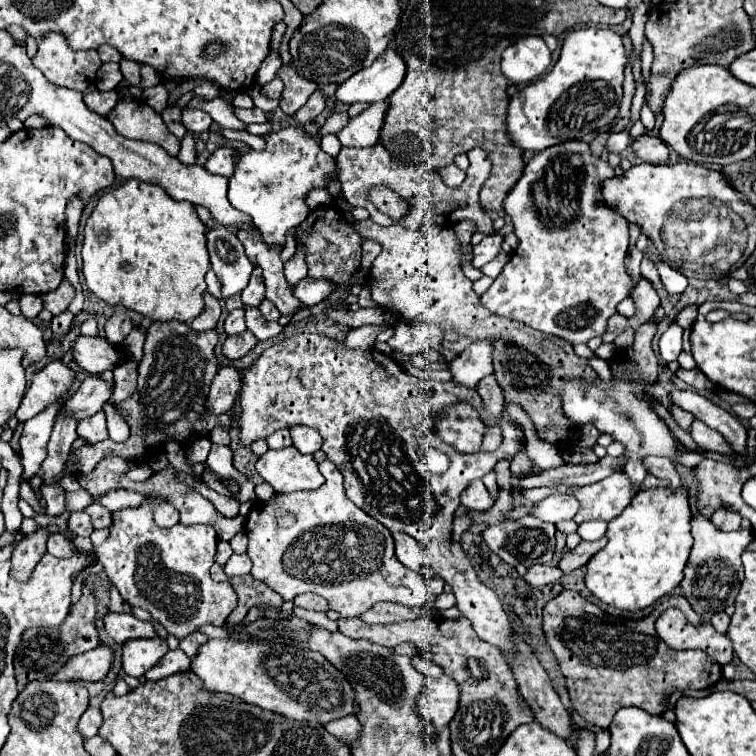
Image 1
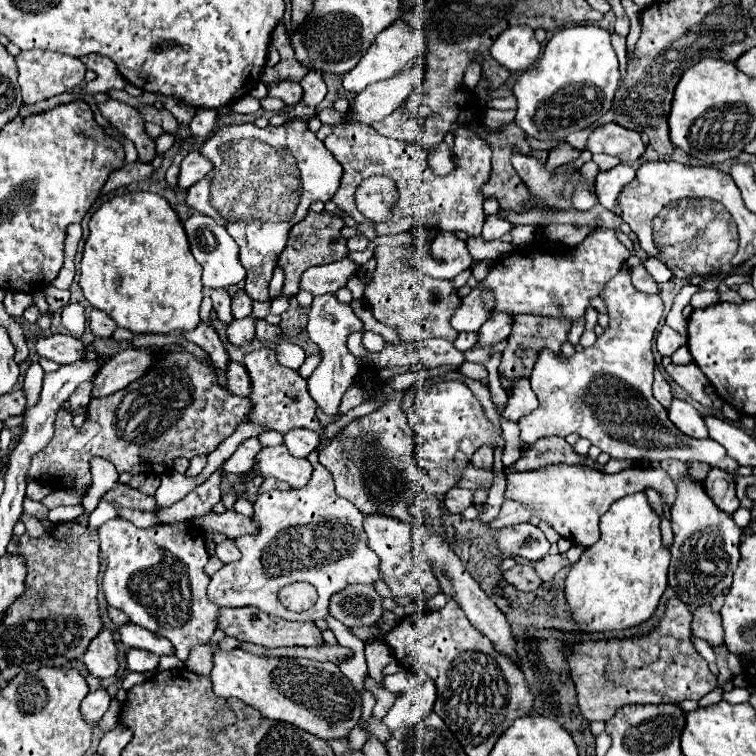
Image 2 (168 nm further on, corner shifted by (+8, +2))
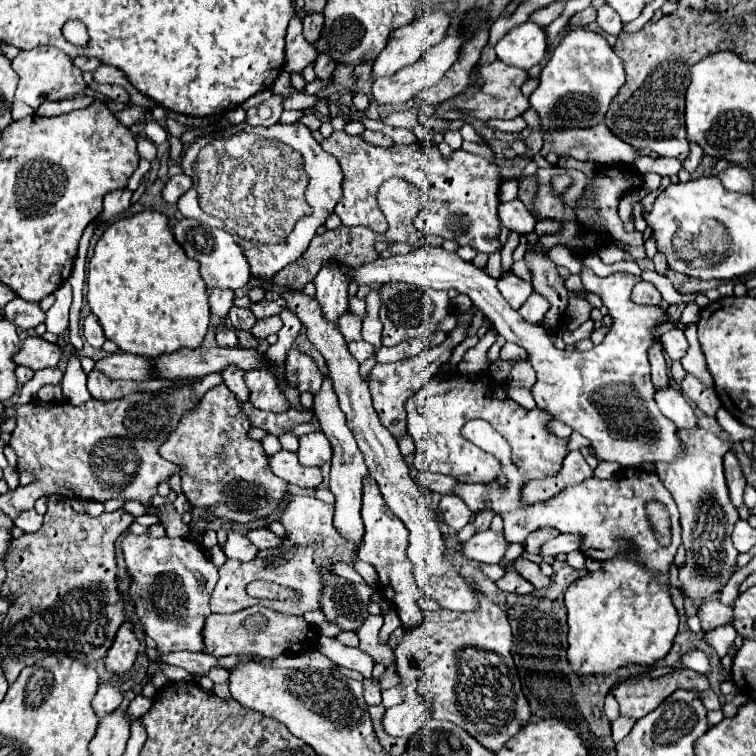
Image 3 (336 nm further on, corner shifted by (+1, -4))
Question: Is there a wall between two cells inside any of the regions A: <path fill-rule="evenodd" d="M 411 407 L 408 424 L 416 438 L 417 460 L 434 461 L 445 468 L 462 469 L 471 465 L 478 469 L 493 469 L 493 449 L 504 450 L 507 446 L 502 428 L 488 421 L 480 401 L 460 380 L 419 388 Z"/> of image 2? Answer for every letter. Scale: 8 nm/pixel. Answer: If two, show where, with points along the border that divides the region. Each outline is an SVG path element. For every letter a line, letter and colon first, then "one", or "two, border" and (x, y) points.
A: two, border (492, 450), (487, 445), (481, 447), (470, 458), (470, 464)

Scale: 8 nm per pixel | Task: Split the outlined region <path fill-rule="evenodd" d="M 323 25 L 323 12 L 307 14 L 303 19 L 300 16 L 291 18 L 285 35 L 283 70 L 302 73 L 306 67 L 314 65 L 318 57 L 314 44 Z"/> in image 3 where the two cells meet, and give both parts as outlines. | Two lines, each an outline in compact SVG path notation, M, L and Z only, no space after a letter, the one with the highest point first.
M316 12L307 14L305 18L302 19L302 32L308 43L315 44L319 34L321 34L321 28L324 25L324 13Z
M294 16L289 21L285 35L285 60L283 70L289 73L302 73L306 67L314 65L318 52L312 43L306 41L302 32L302 19Z

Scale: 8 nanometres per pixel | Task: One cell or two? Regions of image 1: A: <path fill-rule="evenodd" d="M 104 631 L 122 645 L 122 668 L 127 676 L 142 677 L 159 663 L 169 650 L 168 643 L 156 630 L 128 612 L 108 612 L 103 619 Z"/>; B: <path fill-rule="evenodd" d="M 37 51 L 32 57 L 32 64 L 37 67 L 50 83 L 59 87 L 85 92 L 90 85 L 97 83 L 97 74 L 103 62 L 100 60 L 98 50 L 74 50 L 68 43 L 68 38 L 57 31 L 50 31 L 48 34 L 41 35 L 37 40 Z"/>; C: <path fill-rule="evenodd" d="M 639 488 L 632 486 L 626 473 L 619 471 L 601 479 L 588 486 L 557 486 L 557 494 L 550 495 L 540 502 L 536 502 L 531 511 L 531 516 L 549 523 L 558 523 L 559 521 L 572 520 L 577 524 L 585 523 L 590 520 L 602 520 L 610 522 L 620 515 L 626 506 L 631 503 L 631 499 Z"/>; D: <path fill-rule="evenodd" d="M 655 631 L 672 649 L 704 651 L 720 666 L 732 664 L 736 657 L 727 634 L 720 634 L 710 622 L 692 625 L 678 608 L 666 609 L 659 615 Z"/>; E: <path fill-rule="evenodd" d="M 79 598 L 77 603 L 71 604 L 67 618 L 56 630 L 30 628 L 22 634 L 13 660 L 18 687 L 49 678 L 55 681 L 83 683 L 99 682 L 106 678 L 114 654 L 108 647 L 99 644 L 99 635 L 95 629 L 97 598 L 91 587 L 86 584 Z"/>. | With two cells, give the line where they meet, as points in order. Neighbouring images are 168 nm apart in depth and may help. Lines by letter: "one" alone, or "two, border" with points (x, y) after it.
A: two, border (156, 636), (131, 638), (121, 644)
B: one
C: two, border (558, 493), (570, 493), (579, 502), (579, 509), (573, 519)
D: one
E: two, border (99, 645), (87, 651), (74, 654), (49, 677)

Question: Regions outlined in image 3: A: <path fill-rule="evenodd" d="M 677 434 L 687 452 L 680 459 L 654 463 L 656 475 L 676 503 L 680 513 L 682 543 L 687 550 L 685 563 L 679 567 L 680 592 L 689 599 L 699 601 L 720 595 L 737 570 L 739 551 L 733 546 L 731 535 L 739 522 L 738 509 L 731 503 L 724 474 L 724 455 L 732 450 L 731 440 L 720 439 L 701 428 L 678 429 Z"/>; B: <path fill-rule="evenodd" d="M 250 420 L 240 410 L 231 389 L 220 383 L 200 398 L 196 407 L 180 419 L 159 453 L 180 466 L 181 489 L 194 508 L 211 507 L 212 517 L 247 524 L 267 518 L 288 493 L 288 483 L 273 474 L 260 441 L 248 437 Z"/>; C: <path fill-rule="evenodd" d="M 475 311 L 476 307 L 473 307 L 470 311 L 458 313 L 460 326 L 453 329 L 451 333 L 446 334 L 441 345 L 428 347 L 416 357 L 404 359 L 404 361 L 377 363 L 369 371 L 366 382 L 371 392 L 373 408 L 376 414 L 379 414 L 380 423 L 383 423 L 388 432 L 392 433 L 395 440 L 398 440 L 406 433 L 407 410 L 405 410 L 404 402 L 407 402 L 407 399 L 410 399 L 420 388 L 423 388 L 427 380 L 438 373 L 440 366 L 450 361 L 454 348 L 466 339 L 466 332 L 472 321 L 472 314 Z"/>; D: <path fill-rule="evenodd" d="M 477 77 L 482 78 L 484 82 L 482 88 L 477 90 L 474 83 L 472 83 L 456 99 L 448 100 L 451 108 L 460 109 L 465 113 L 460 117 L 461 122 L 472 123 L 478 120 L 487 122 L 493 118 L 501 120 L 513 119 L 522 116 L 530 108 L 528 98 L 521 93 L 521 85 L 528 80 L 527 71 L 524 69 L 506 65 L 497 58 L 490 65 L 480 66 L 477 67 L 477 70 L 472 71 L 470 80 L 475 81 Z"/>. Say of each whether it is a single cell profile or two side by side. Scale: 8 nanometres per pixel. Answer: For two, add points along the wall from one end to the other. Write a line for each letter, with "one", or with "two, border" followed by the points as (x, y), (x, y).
A: one
B: one
C: one
D: one

